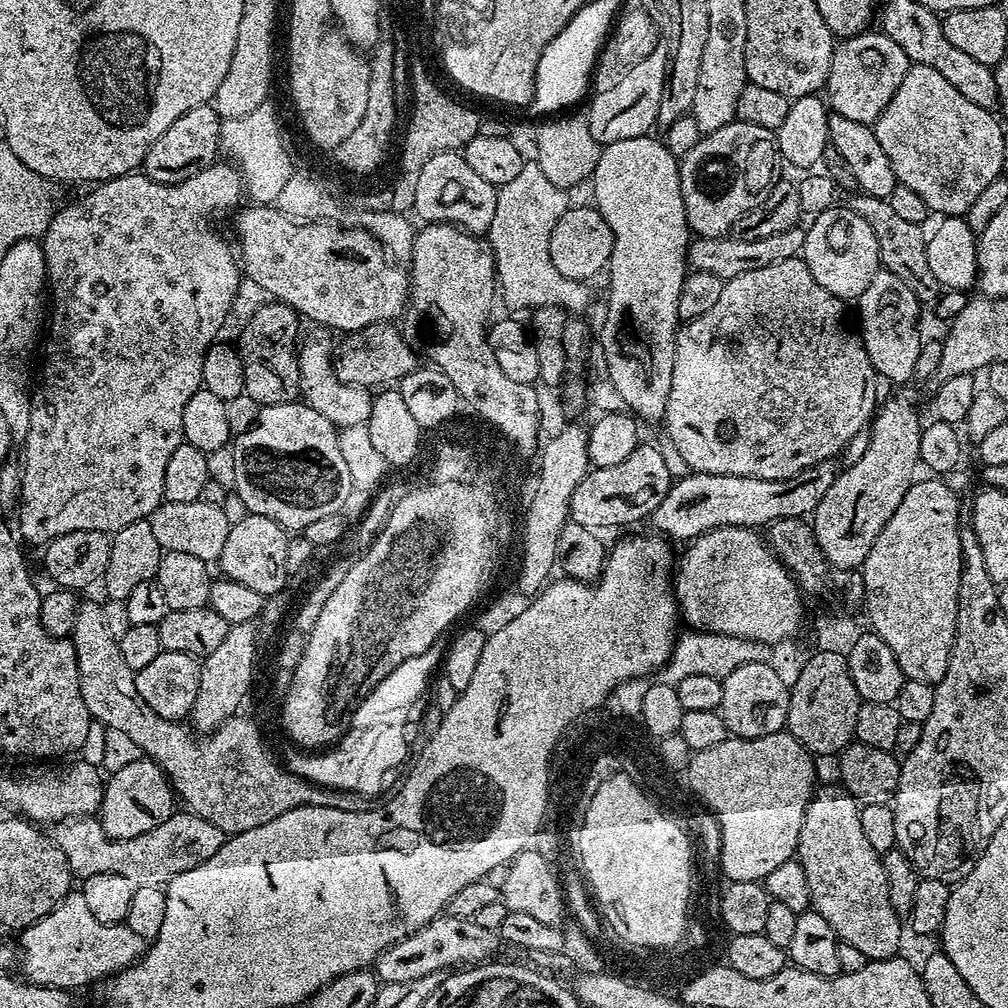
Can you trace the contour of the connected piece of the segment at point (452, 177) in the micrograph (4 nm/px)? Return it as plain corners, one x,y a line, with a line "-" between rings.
459,151
436,153
422,168
415,188
413,209
429,224
451,224
473,234
487,233
494,222
497,185
486,182
466,166

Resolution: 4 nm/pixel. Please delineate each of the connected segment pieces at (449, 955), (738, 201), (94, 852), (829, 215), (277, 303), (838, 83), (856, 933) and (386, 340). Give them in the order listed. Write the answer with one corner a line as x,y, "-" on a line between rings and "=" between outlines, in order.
441,914
435,916
422,930
394,942
376,960
374,971
385,984
410,982
410,978
426,978
426,974
475,966
493,959
498,936
491,928
478,926
475,918
467,920
=
734,119
726,126
701,135
700,141
684,156
679,157
682,202
689,229
697,237
727,236
752,208
757,208
764,195
781,179
782,157
775,131
766,126
750,126
750,122
=
176,810
162,826
154,826
154,830
146,830
146,834
138,834
138,838
115,840
106,834
99,819
92,814
72,816
69,820
55,821
50,835
66,854
66,862
70,866
73,877
83,878
94,874
122,874
122,878
130,878
135,884
167,885
169,879
179,872
190,870
218,854
224,845
226,834
214,826
214,822
206,822
206,818
194,815
187,810
=
833,206
822,214
811,217
804,234
804,251
802,259
814,274
814,282
818,286
826,286
830,294
834,294
845,302
859,301
860,296
874,282
876,275
882,271
878,254
878,238
874,238
874,230
870,230
866,218
852,212
851,207
=
269,299
267,303
260,304
253,310
252,317
245,322
244,329
240,332
238,351
242,358
244,395
254,398
254,402
261,406
291,404
301,395
297,344
301,339
302,320
294,309
280,300
=
869,30
857,36
849,36
835,45
832,65
826,85
827,103
831,111
842,118
854,118
854,122
875,125
877,118
886,110
890,98
902,86
910,61
902,54
902,46
885,36
883,31
=
821,787
806,806
794,859
806,870
811,911
822,914
840,942
850,942
868,960
885,960
901,951
902,917
890,906
890,890
881,853
870,846
860,821
861,805
843,787
=
392,322
371,324
357,332
347,333
341,339
344,341
341,342
340,348
338,344
334,352
334,371
342,383
376,390
381,386
395,385
403,376
418,367
415,350
404,341
403,334
396,326

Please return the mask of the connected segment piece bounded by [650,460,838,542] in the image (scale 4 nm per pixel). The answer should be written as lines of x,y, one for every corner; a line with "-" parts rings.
823,460
790,478
742,478
738,474
706,474
689,471
673,483
672,488
658,502
651,514
650,523
655,531
669,541
691,542
703,532
726,526
756,528
782,518
811,517
818,502
830,490
838,475
832,460

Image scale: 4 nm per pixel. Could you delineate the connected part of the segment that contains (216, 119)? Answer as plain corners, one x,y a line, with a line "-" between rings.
211,103
186,110
186,114
178,118
178,122
173,122
159,138
154,138
154,142
148,147
142,165
143,175
154,182
177,184
217,163
221,123
220,115

